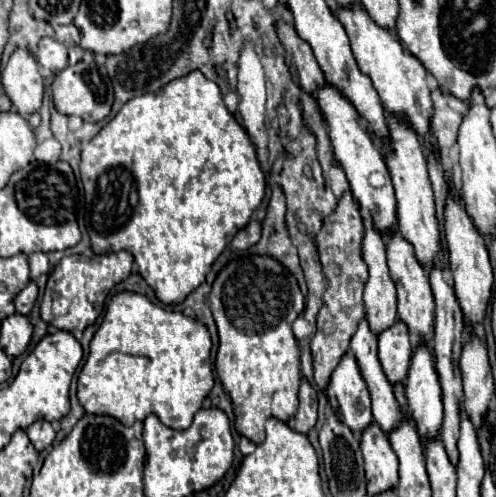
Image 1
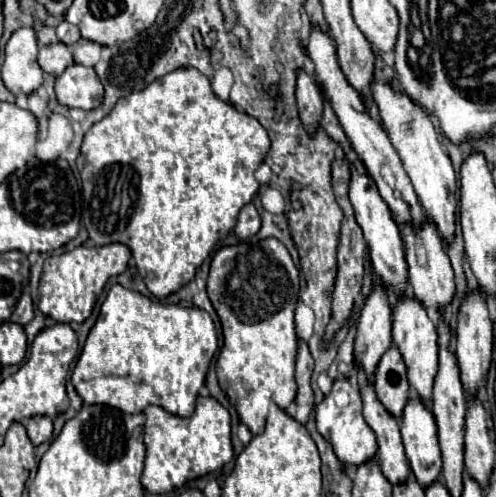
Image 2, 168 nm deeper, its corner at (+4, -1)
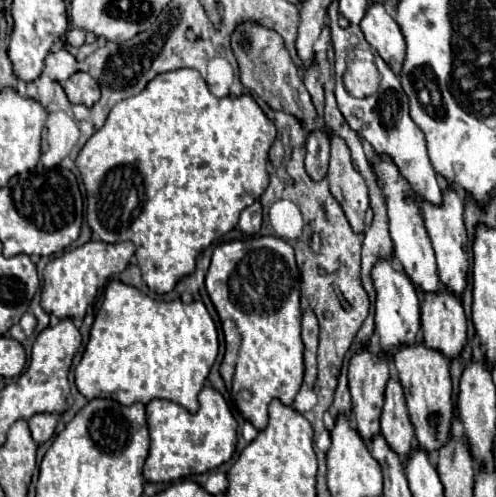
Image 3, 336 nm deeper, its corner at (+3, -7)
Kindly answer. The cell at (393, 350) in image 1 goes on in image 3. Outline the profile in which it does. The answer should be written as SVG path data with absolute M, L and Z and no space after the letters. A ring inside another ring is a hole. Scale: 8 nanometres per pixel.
M395 377L389 379L385 391L385 407L381 413L381 435L403 461L407 461L407 455L411 455L411 451L415 451L417 447L403 389Z

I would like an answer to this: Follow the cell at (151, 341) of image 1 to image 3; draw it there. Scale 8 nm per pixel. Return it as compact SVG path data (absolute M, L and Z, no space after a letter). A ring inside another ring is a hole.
M111 281L105 289L103 305L95 315L91 337L81 363L75 369L75 385L87 399L109 397L119 401L121 405L131 405L135 401L149 403L151 399L169 399L195 413L199 409L197 395L205 385L209 369L217 357L217 349L217 329L203 301L157 301L137 287L125 285L121 281Z

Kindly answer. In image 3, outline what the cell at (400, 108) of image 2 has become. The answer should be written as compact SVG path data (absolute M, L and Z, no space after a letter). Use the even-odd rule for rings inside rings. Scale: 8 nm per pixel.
M449 187L443 193L441 207L435 207L431 203L421 203L425 229L429 233L429 239L433 243L435 257L437 257L437 273L439 273L441 285L445 287L445 291L455 295L457 299L463 297L463 291L467 287L467 271L469 271L469 239L463 225L463 209L465 209L463 199Z

